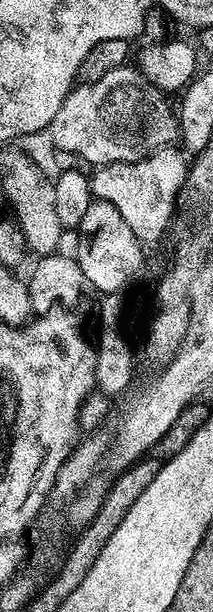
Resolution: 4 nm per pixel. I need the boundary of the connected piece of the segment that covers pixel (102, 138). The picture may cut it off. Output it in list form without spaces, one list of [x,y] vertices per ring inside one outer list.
[[[125,64],[112,71],[106,71],[100,80],[94,83],[77,85],[66,96],[66,100],[46,131],[52,137],[55,149],[65,150],[76,155],[77,159],[92,162],[93,167],[105,166],[111,162],[137,162],[145,154],[151,154],[160,147],[169,145],[178,134],[178,118],[168,107],[166,94],[143,77],[135,65]]]

